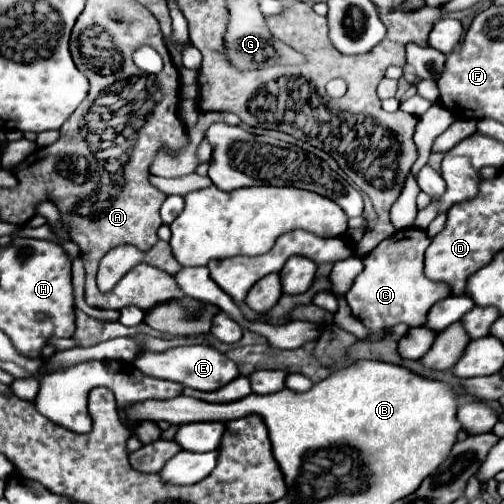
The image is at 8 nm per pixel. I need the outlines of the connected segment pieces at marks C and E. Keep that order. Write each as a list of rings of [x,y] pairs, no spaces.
[[[410,227],[384,239],[378,247],[364,255],[364,269],[346,293],[352,313],[370,331],[370,337],[364,341],[384,339],[384,331],[396,323],[406,323],[408,327],[424,325],[430,307],[450,295],[450,287],[446,283],[430,281],[424,275],[424,251],[428,245],[430,237],[426,231]]]
[[[206,345],[178,347],[178,349],[170,349],[166,353],[144,351],[136,357],[136,361],[132,365],[138,367],[138,371],[142,371],[144,375],[152,375],[158,379],[170,379],[170,381],[182,383],[182,385],[198,389],[198,391],[216,391],[240,375],[240,371],[232,359],[228,359],[224,353],[216,351],[214,347],[206,347]]]

